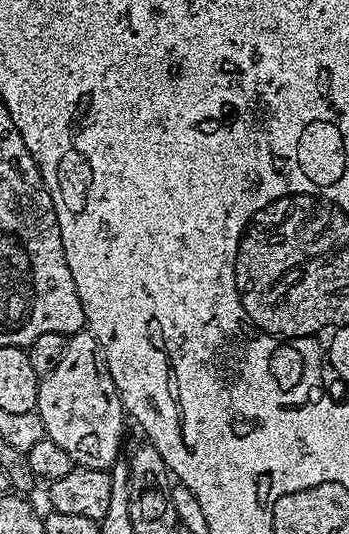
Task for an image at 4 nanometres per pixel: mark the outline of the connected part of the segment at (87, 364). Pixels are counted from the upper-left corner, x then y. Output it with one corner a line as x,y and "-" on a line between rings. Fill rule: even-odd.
83,329
79,334
67,337
64,357
55,370
45,375
38,383
38,409
40,420
44,420
46,437
51,438
74,462
75,466
109,470
115,462
119,461
118,449
122,446
122,418
124,411
122,401
116,392
116,384
108,372
108,364
102,359
102,349
91,336
89,330

